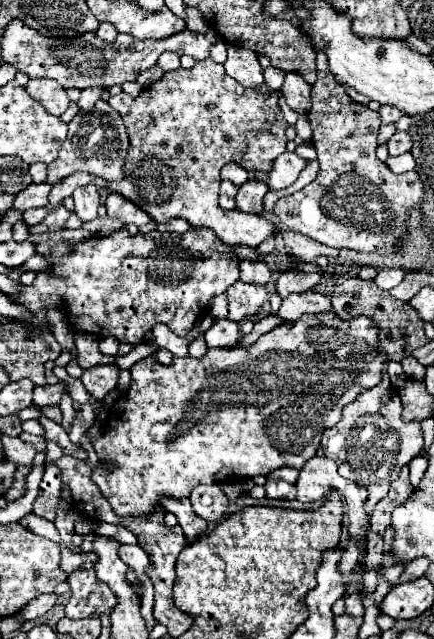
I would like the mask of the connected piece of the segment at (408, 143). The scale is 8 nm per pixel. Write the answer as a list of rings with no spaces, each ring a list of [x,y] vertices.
[[[396,132],[390,140],[388,140],[388,152],[390,156],[400,156],[404,152],[408,152],[412,148],[412,138],[408,132]]]

